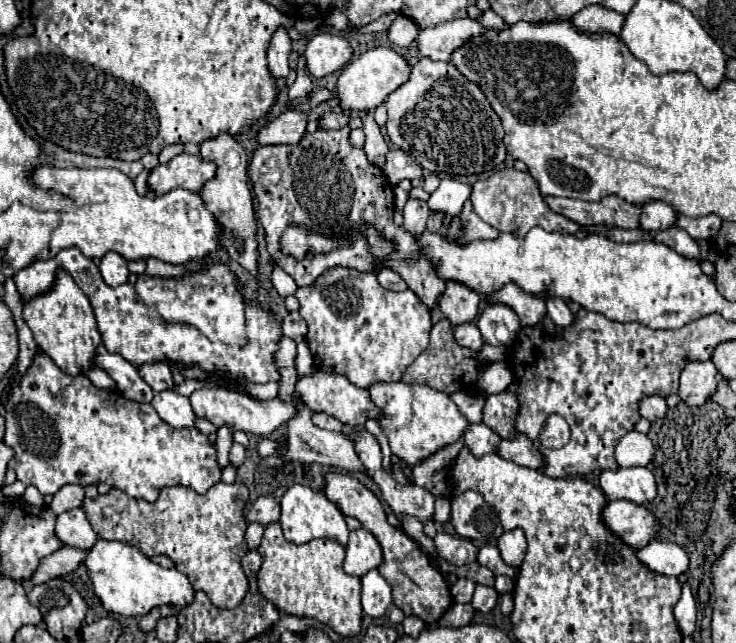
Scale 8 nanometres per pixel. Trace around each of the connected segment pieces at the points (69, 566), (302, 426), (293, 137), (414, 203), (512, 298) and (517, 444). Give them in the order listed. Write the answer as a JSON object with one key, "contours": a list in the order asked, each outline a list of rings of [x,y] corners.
{"contours":[[[[62,547],[56,553],[52,553],[52,557],[46,557],[40,563],[36,577],[32,577],[32,581],[28,581],[28,583],[40,585],[40,583],[46,583],[50,579],[68,575],[68,573],[78,569],[78,565],[86,559],[86,555],[88,555],[88,551],[82,551],[82,549],[76,549],[76,547]]],[[[304,407],[304,409],[300,409],[300,413],[292,421],[288,421],[288,453],[286,453],[288,461],[318,463],[318,465],[334,467],[334,469],[346,471],[346,473],[366,471],[356,449],[354,449],[354,441],[350,437],[346,437],[344,433],[316,429],[316,425],[312,425],[310,417],[312,417],[312,411],[308,407]]],[[[286,111],[276,121],[266,125],[258,135],[260,145],[296,145],[306,135],[308,113]]],[[[408,199],[404,205],[404,225],[402,227],[408,229],[408,233],[416,237],[420,229],[426,229],[428,215],[430,215],[428,203],[422,203],[420,199]]],[[[508,283],[508,285],[504,285],[504,289],[496,291],[490,297],[490,301],[512,307],[524,327],[538,327],[538,325],[542,325],[542,319],[546,317],[544,299],[532,297],[532,295],[516,289],[516,285],[512,285],[512,283]]],[[[524,435],[516,437],[516,441],[502,441],[500,449],[498,449],[498,455],[508,459],[508,461],[514,461],[522,467],[530,467],[530,469],[542,469],[546,465],[540,451]]]]}

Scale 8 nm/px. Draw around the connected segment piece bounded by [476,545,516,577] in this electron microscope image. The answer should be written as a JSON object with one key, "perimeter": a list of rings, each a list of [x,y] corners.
{"perimeter":[[[484,545],[478,549],[478,557],[476,561],[482,565],[482,567],[488,567],[490,571],[494,571],[494,575],[510,575],[514,577],[516,575],[516,569],[504,565],[500,553],[498,553],[498,547],[494,545]]]}

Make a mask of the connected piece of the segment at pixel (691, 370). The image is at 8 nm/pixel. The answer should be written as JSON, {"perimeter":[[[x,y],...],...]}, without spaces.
{"perimeter":[[[688,361],[680,375],[680,399],[690,407],[702,405],[716,391],[716,375],[712,361]]]}

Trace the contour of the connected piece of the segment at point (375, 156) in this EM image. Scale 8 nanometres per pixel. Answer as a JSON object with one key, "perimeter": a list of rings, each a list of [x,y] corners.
{"perimeter":[[[372,111],[366,113],[366,117],[364,117],[364,127],[362,127],[362,129],[364,129],[364,133],[366,133],[364,151],[366,151],[368,161],[372,161],[372,163],[378,165],[378,167],[384,167],[386,155],[388,155],[390,147],[388,147],[388,143],[384,141],[384,137],[382,137],[382,133],[380,133],[380,127],[378,127],[376,121],[374,121]]]}

